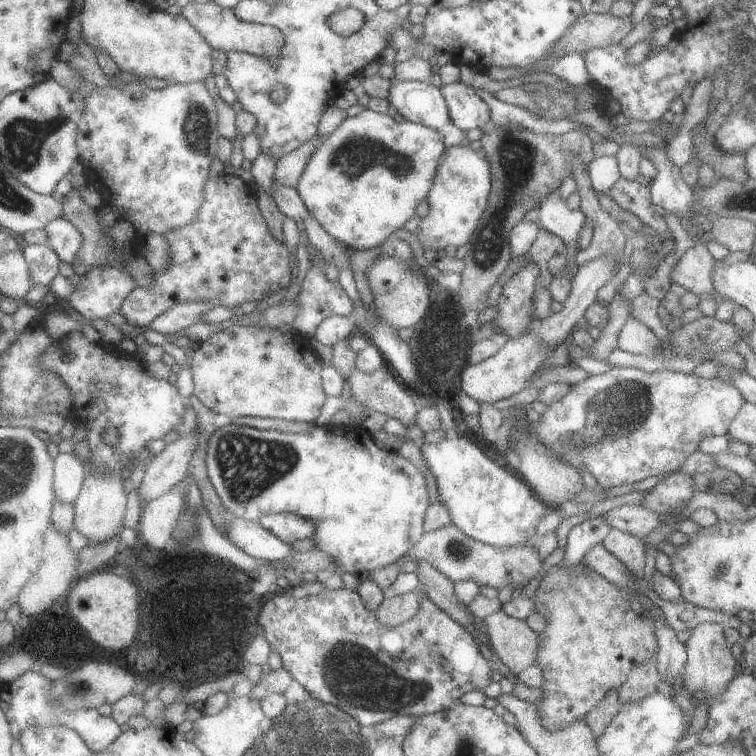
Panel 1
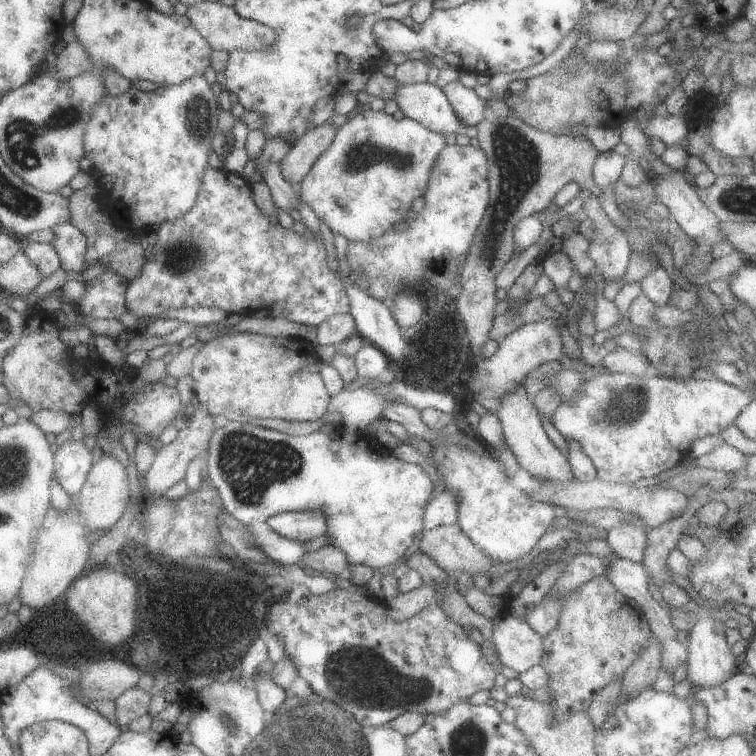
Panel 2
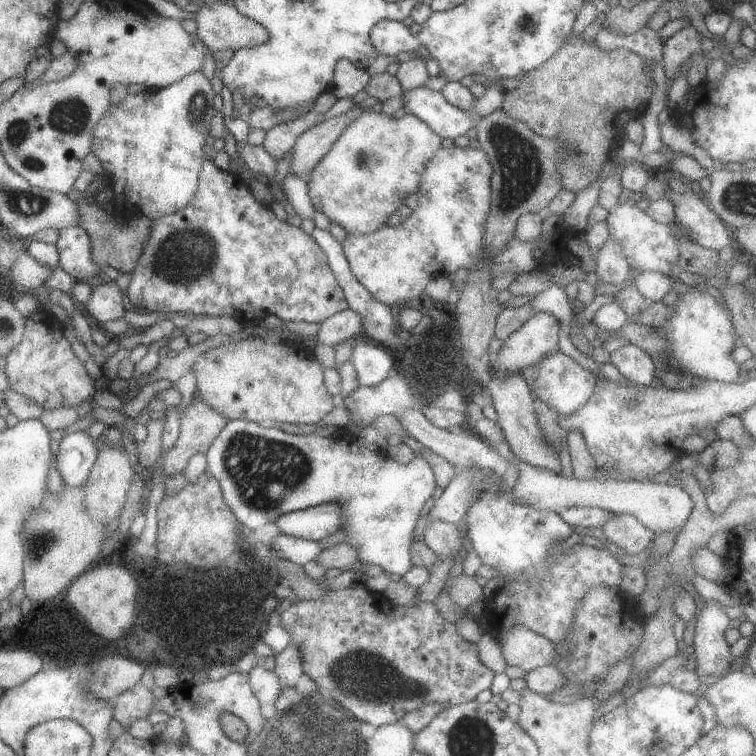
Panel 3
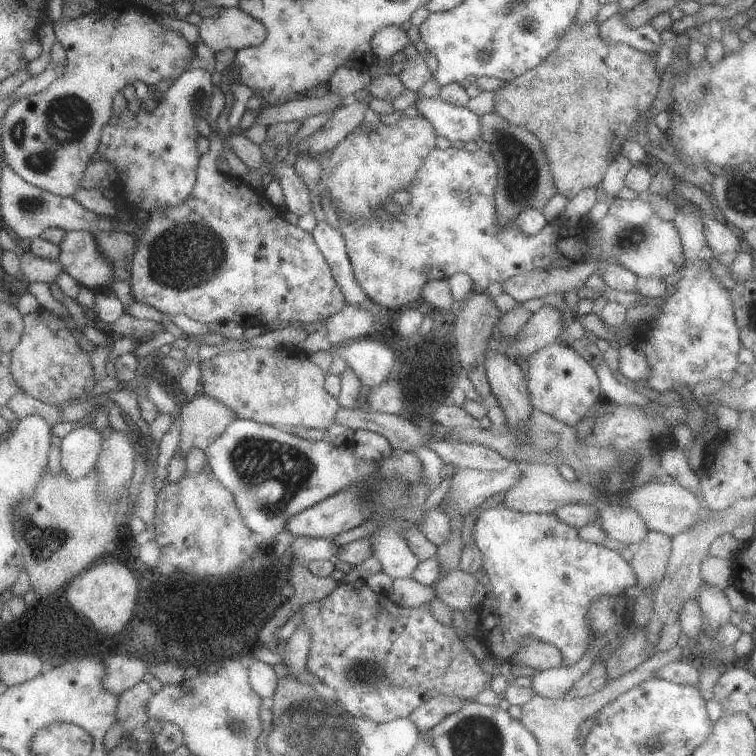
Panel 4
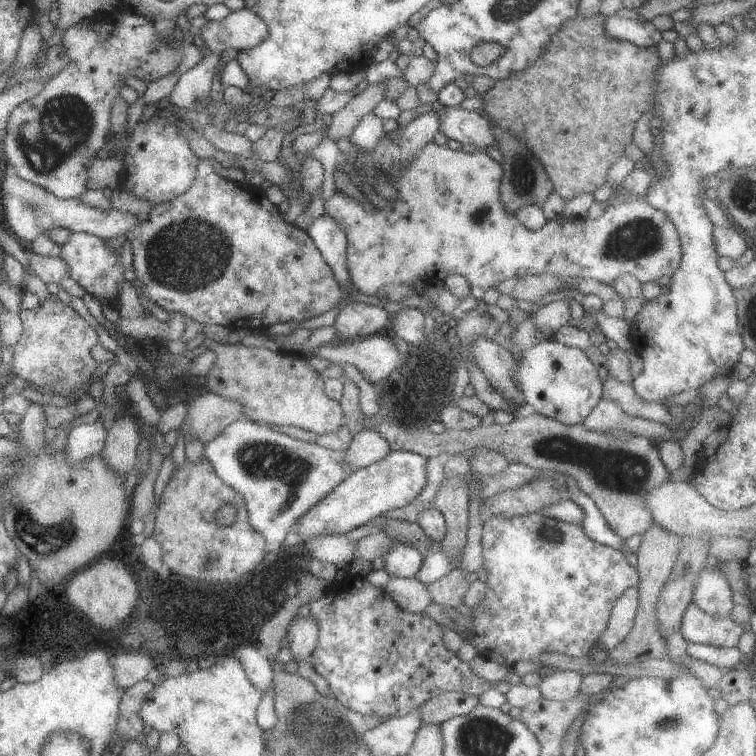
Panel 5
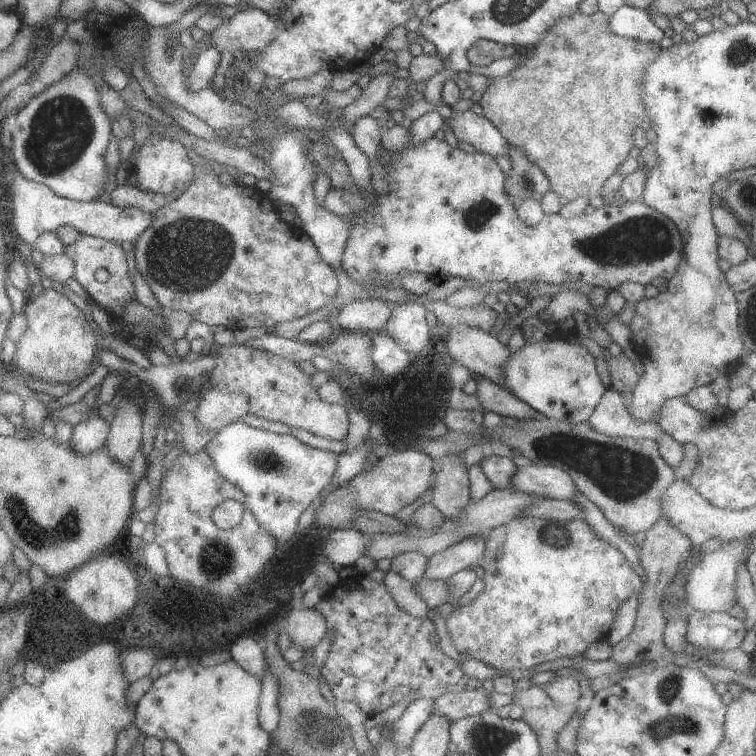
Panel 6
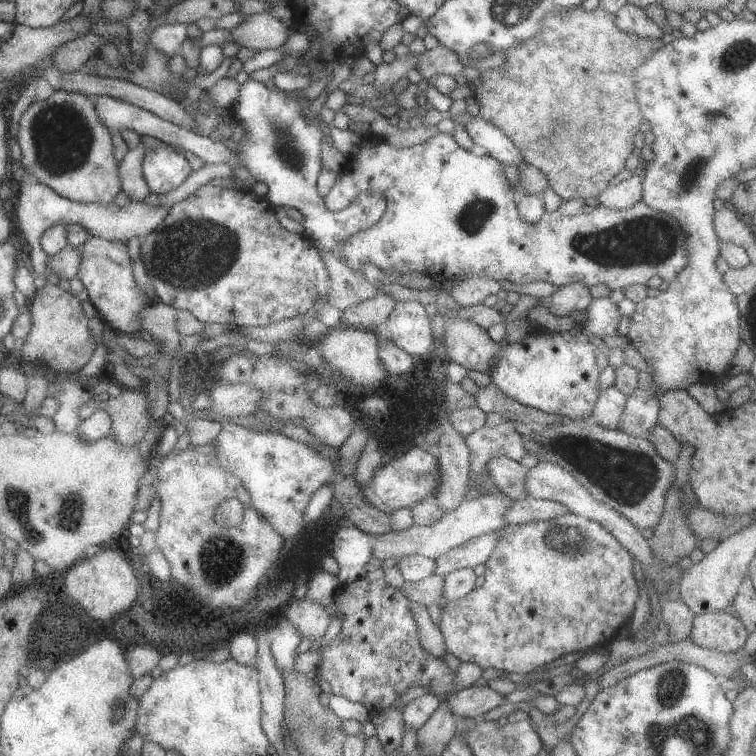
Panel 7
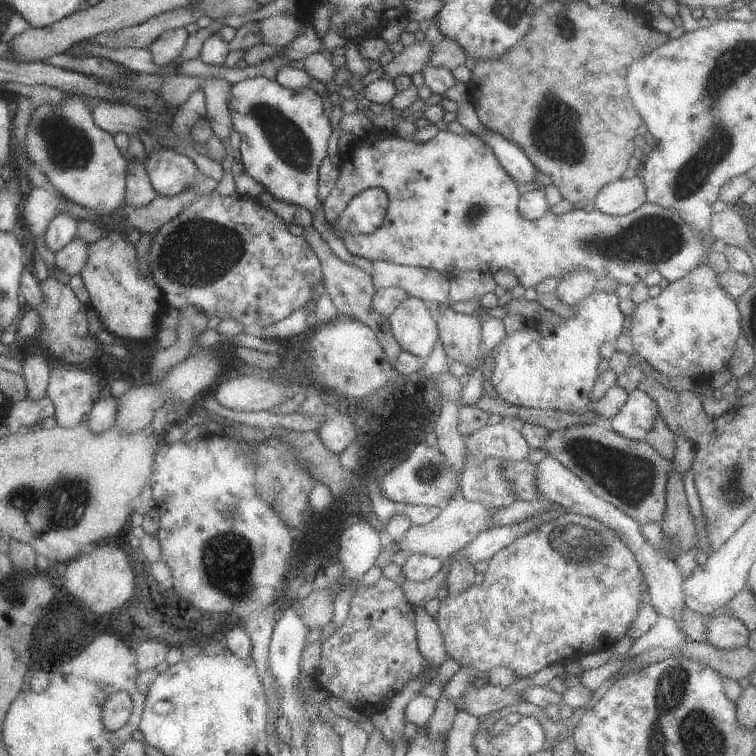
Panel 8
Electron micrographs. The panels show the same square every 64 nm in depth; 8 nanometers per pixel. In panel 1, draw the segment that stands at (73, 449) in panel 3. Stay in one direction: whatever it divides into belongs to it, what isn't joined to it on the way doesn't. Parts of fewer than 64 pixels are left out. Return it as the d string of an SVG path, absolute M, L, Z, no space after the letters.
M63 452L52 458L52 491L59 503L73 504L87 475L83 463L72 452Z

